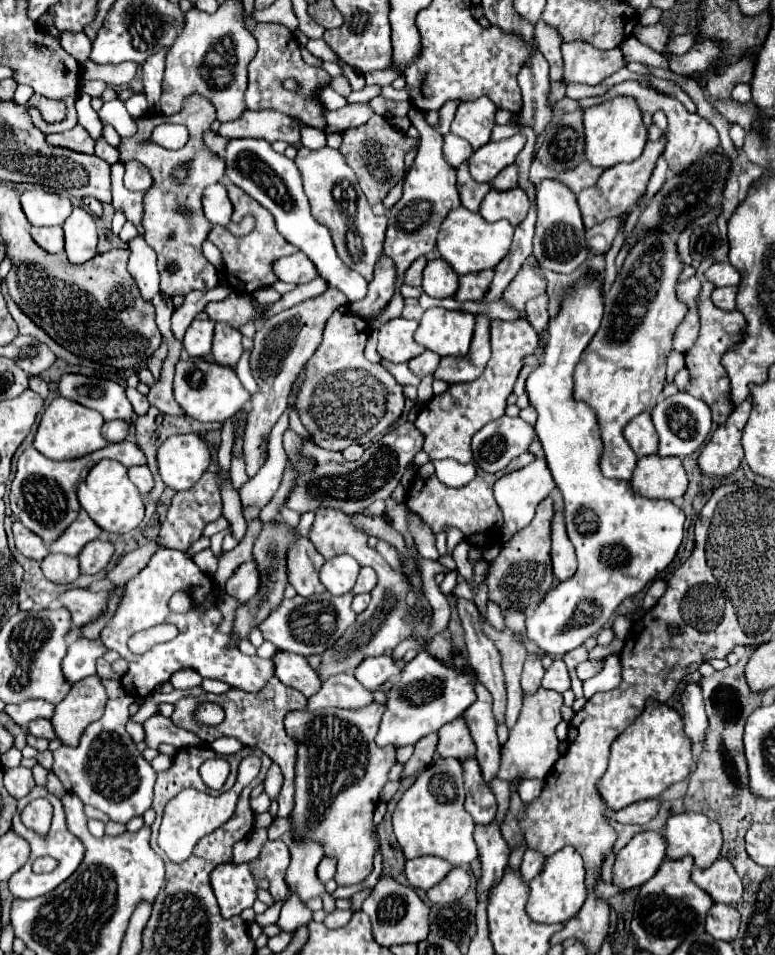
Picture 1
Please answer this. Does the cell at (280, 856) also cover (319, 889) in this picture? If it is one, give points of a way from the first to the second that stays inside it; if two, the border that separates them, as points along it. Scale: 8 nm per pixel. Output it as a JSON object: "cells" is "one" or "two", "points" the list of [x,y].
{"cells":"two","points":[[287,841],[291,853],[291,863],[288,867],[288,870],[286,871],[285,880],[288,884],[289,890],[292,893]]}

